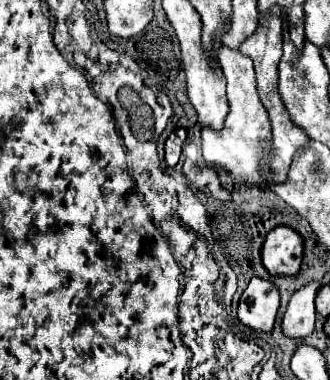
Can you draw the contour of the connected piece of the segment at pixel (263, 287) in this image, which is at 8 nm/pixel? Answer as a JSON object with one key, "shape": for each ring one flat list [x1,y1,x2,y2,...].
{"shape":[[253,277,239,299,239,321,255,331,271,331,279,309,279,291,269,281]]}

